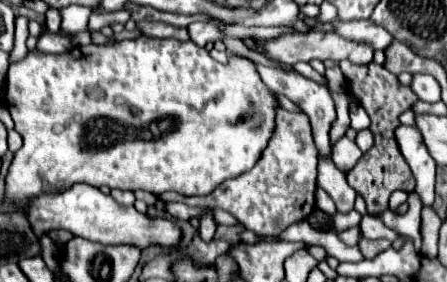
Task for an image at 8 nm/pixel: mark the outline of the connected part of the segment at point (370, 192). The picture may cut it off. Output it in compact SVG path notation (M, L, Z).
M342 61L340 69L344 71L344 75L350 83L348 91L360 99L362 107L370 115L370 119L372 119L370 131L374 135L372 149L368 149L360 157L360 161L354 165L354 169L350 169L346 173L346 181L366 201L366 209L370 211L370 215L380 215L382 211L388 209L388 199L396 189L404 189L408 193L414 191L416 181L410 171L410 165L406 163L406 159L402 157L400 149L398 149L394 129L398 127L398 115L404 113L406 109L410 109L412 103L418 101L418 97L414 93L410 93L408 87L400 85L396 75L392 75L390 71L386 71L382 65L378 65L374 61L370 65L354 65L350 61Z

